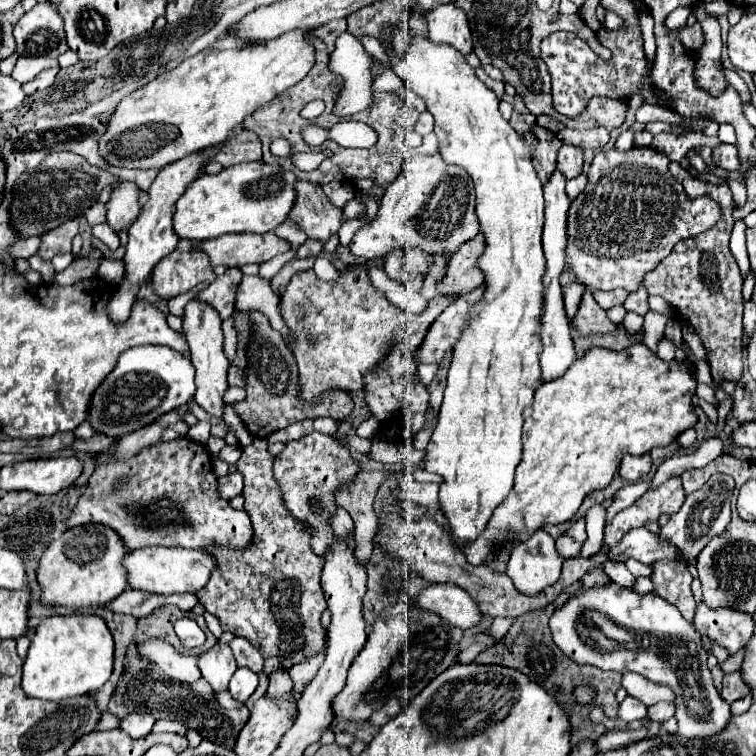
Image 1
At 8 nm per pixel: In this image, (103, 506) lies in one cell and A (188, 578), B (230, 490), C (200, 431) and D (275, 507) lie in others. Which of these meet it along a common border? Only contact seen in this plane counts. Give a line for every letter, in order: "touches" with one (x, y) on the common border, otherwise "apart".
A: touches (168, 545)
B: touches (219, 491)
C: touches (195, 441)
D: touches (237, 547)

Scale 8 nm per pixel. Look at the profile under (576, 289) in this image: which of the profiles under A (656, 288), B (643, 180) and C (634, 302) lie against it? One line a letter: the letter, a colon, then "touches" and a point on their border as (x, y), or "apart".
A: apart
B: touches (575, 279)
C: apart

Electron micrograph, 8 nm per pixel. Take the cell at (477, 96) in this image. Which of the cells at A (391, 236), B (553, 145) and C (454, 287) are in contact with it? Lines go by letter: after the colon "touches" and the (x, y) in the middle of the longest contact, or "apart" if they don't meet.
A: touches (472, 183)
B: touches (535, 171)
C: touches (481, 255)

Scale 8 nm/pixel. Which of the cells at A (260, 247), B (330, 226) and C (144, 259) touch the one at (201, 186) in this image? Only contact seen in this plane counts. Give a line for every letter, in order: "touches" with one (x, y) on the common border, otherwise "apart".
A: touches (236, 233)
B: touches (296, 199)
C: touches (176, 202)

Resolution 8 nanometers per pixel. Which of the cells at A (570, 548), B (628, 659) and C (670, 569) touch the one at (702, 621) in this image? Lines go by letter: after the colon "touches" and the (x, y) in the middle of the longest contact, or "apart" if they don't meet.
A: apart
B: touches (696, 629)
C: touches (694, 612)

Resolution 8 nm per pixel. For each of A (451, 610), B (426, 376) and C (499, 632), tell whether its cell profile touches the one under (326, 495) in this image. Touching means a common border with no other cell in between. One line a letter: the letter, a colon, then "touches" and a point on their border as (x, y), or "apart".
A: apart
B: apart
C: apart

